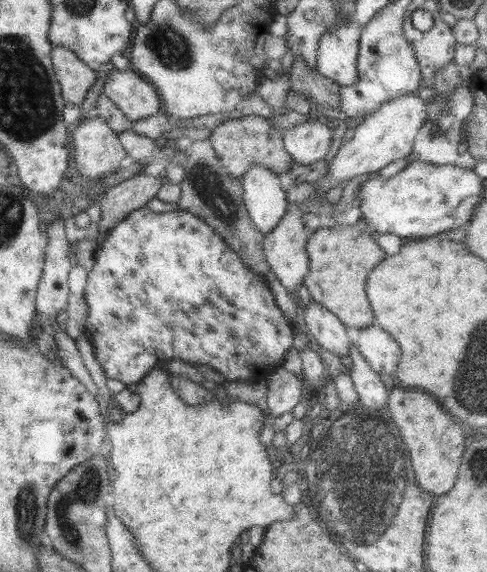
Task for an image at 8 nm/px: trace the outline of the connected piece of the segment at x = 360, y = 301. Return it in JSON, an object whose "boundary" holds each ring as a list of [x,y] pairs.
{"boundary":[[[359,219],[356,225],[317,228],[317,231],[308,236],[305,248],[309,258],[309,271],[304,277],[302,286],[309,290],[312,301],[333,312],[347,328],[368,328],[376,322],[366,296],[365,286],[369,272],[387,255],[374,241],[374,238],[365,232],[364,226],[364,220]]]}

